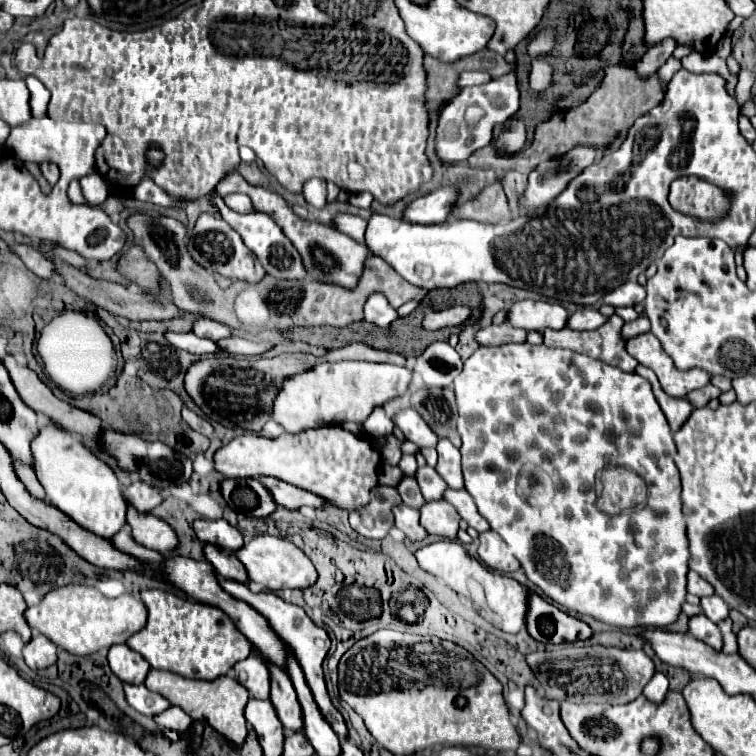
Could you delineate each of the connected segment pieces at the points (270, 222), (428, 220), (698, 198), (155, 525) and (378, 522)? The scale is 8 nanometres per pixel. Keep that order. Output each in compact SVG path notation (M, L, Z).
M209 194L209 200L217 206L217 210L221 212L223 220L235 228L239 232L239 236L243 238L245 246L259 258L259 262L263 264L265 272L275 276L275 278L281 278L281 280L299 280L299 278L305 278L305 266L303 266L303 260L299 256L299 252L295 250L295 246L289 242L289 238L279 230L279 226L275 224L275 220L269 216L269 214L263 214L263 212L249 212L249 214L239 214L235 210L231 210L223 198L219 194Z
M439 188L435 192L419 196L405 206L407 222L413 222L413 224L441 224L443 220L447 220L455 200L457 200L457 190L455 188Z
M681 176L671 184L669 202L675 206L675 210L711 220L723 216L727 208L727 198L723 190L717 190L717 186L711 186L709 182L697 178L697 176Z
M127 510L127 522L131 526L133 538L147 548L159 550L161 554L169 556L169 552L177 546L177 536L169 524L151 516L151 514L137 514L137 510Z
M377 486L371 492L371 506L349 514L351 528L365 538L385 538L393 528L393 506L401 504L401 496L395 488Z

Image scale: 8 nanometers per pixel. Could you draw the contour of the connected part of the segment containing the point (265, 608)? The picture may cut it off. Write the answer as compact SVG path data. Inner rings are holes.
M219 578L219 580L221 580L221 586L223 586L225 592L229 592L229 594L231 594L233 598L237 598L237 600L247 602L251 608L255 608L263 618L267 618L267 622L269 622L269 626L275 630L275 634L279 634L279 638L289 644L289 648L293 650L295 658L299 660L299 664L301 664L301 668L303 668L303 672L305 672L305 680L307 680L307 684L309 684L309 688L311 688L311 692L313 692L313 696L315 696L315 702L317 702L321 714L325 716L325 720L331 724L331 728L333 728L339 736L347 736L347 726L345 726L345 722L343 722L343 716L337 712L337 708L335 708L335 706L331 704L331 700L329 700L329 694L327 694L327 688L325 688L325 678L323 678L323 668L321 668L323 658L327 656L327 650L329 650L329 636L327 636L327 632L325 632L321 626L313 624L311 618L305 614L303 608L281 600L281 598L275 596L273 592L259 592L259 594L253 594L245 584L231 582L231 580L223 580L223 578Z

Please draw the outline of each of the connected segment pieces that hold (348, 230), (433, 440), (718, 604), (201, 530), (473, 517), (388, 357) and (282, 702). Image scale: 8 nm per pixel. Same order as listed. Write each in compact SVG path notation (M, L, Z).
M335 214L333 216L333 226L337 230L341 230L343 234L351 236L353 240L361 242L363 240L363 234L365 234L367 222L365 222L365 218L355 216L355 214Z
M413 408L399 410L395 414L393 422L401 428L401 432L405 434L405 438L411 440L411 442L415 442L419 448L437 446L437 442L439 442L437 434L427 426L427 422L423 422L423 418L419 418L417 410L413 410Z
M717 594L701 598L701 608L703 608L703 614L713 622L721 622L721 620L725 620L729 616L729 606Z
M195 520L195 534L203 544L219 546L227 552L237 552L245 542L237 528L233 528L227 520Z
M447 488L443 498L445 498L447 502L451 502L451 504L457 508L459 516L461 516L471 528L475 528L477 532L487 532L487 530L489 530L487 520L479 514L479 510L477 510L477 506L475 506L475 502L473 502L473 498L469 496L467 490L453 490L453 488Z
M349 344L337 350L327 352L329 360L363 360L363 362L379 362L379 364L395 364L395 366L405 366L405 358L395 352L385 352L385 350L375 350L365 344Z
M253 646L253 654L259 656L271 672L271 704L275 706L279 720L283 722L283 726L287 730L301 730L303 728L303 718L301 718L299 702L295 698L295 690L291 686L291 680L285 674L285 670L281 670L273 662L269 662L255 646Z

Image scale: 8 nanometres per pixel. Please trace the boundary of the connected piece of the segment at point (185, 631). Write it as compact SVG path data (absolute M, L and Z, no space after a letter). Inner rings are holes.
M143 590L141 600L149 610L147 626L127 640L127 646L139 652L151 668L169 670L185 678L215 680L227 674L235 662L251 654L251 642L239 634L235 624L215 606L181 598L165 590Z

